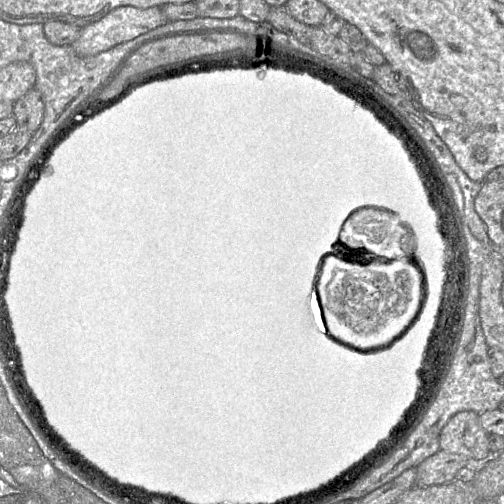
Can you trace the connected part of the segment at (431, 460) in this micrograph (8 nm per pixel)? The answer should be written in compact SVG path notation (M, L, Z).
M440 449L416 467L416 486L426 487L452 482L457 472L468 464L468 460L463 455Z

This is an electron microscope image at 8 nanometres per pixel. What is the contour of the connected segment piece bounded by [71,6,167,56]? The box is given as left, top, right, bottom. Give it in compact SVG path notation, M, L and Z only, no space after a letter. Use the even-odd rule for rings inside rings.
M120 6L111 10L99 20L81 28L79 37L71 44L71 47L79 56L96 55L100 52L109 50L120 43L132 40L166 22L167 19L159 6L145 9L134 6Z

